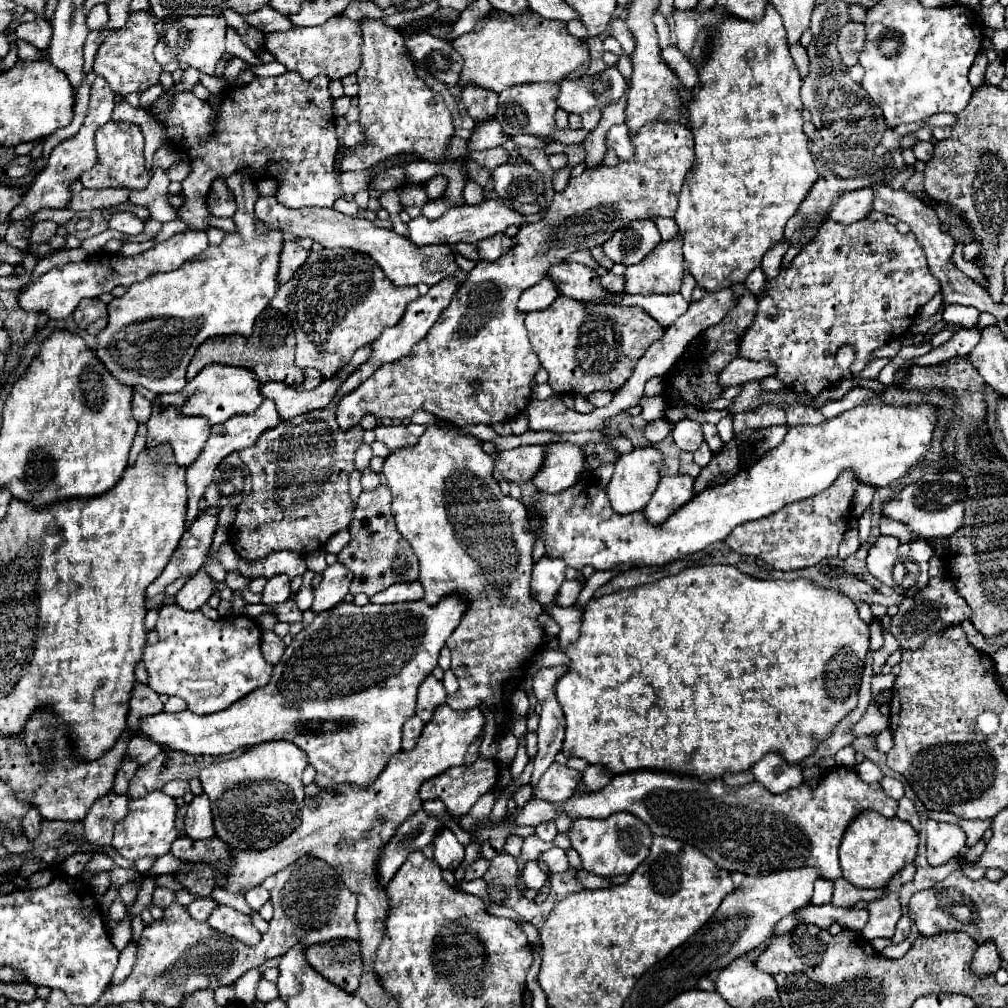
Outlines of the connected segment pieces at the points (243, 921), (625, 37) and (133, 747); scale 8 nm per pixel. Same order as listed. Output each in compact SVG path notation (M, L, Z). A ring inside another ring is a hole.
M218 905L212 915L208 917L208 925L220 933L226 933L244 945L256 945L260 941L258 929L254 929L252 921L248 915L242 915L240 911L228 907L228 905Z
M616 19L610 23L610 35L622 45L626 55L630 55L634 51L634 35L628 31L628 27L622 19Z
M134 735L132 741L128 743L128 749L124 753L124 757L134 757L134 761L138 761L138 765L146 765L150 763L162 749L162 745L150 741L148 737L142 735Z

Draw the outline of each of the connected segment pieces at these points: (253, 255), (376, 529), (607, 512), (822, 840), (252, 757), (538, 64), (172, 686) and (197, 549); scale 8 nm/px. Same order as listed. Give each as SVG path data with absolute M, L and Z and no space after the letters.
M242 169L232 173L226 183L228 187L232 187L236 200L237 210L233 220L236 221L238 231L228 233L220 245L210 245L200 257L186 261L180 269L168 273L154 273L146 281L128 287L124 297L114 297L108 303L108 325L102 329L102 333L96 335L94 353L122 385L142 385L144 389L158 395L180 391L186 385L186 367L194 351L214 335L248 337L252 333L256 317L268 307L270 299L276 295L280 287L276 275L282 251L282 231L268 231L262 223L256 225L254 205L258 199L258 177L254 177L248 169Z
M386 485L376 487L374 491L364 491L358 501L358 509L354 511L354 519L350 525L350 543L338 553L338 561L346 565L354 579L350 585L350 593L366 593L372 597L382 589L388 589L394 583L410 583L418 581L418 557L414 555L410 543L398 533L391 513L392 495Z
M872 399L816 427L792 427L774 451L766 453L750 469L742 469L738 477L702 491L660 527L650 525L640 511L630 515L614 513L606 491L600 489L596 479L582 475L576 485L560 495L538 493L536 509L542 515L540 535L548 557L562 557L574 569L582 569L584 565L612 569L622 563L662 567L682 555L724 541L742 523L762 519L788 503L828 489L842 471L852 471L856 481L864 485L888 487L924 457L934 433L934 419L936 409L932 405L894 407Z
M848 767L822 773L816 789L802 783L782 795L768 793L760 783L732 789L722 779L702 783L694 777L674 777L674 773L632 771L612 777L610 783L596 793L574 793L560 807L570 819L606 819L620 811L632 813L642 819L654 835L690 843L726 871L758 877L784 869L814 867L822 879L830 881L842 877L838 847L850 821L864 809L894 817L898 801L888 797L880 783L868 785Z
M274 741L250 747L236 759L218 761L200 771L200 783L210 799L216 835L232 849L266 849L288 837L298 825L304 807L302 771L308 765L306 753L290 741Z
M532 11L514 15L508 21L488 19L482 31L470 31L456 37L452 47L464 59L458 87L478 85L494 93L502 93L502 89L522 83L558 83L590 59L582 41L566 31L566 23L542 19Z
M178 605L162 607L156 621L158 643L148 645L144 651L144 663L150 673L148 685L160 695L182 697L196 715L222 711L250 691L264 687L270 681L272 667L260 653L262 631L250 617L248 621L238 619L238 625L242 627L234 627L226 619L212 621Z
M208 509L186 529L164 575L160 575L150 585L150 589L146 589L148 597L156 597L158 593L164 593L164 589L170 581L178 579L184 573L196 573L202 567L202 563L210 551L216 525L218 525L218 509Z

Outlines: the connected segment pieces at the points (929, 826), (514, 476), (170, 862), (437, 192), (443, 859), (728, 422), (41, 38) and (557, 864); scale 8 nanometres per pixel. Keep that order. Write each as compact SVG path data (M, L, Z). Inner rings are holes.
M928 819L926 823L926 859L930 865L942 865L950 861L966 845L966 833L960 825L938 823Z
M522 445L500 453L494 467L494 479L524 483L534 479L534 473L542 467L544 447L542 445Z
M162 855L158 861L152 863L150 871L144 873L144 877L158 877L158 875L166 875L166 873L174 873L180 871L184 865L180 863L180 859L176 859L174 855Z
M436 175L434 179L430 179L426 185L424 185L424 189L426 189L426 193L434 199L434 197L440 197L444 191L446 191L446 177L442 177L442 175Z
M442 829L434 839L434 859L442 869L456 871L464 861L464 845L458 843L450 829Z
M724 417L720 423L718 423L718 433L722 437L722 441L730 441L734 439L734 431L732 431L732 419L730 417Z
M34 19L30 23L20 23L16 27L16 37L34 45L36 49L48 49L52 37L52 25L44 19Z
M552 847L550 851L542 853L540 859L548 863L548 867L550 867L552 873L562 873L562 871L568 871L568 869L570 869L570 863L568 863L568 857L566 857L566 851L560 849L560 847Z

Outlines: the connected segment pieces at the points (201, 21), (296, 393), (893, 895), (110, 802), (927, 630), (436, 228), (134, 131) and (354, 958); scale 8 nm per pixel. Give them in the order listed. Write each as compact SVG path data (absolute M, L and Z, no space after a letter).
M182 17L178 21L160 21L158 29L162 29L162 33L160 33L160 41L154 49L156 61L160 65L166 65L176 59L180 63L188 63L190 67L196 67L202 73L214 75L218 61L226 53L226 49L224 49L226 27L228 25L226 25L224 17Z
M362 347L354 353L354 357L342 367L342 371L338 375L334 375L332 379L324 379L316 389L312 391L304 391L304 389L294 389L288 387L284 383L266 383L260 387L262 397L268 397L276 403L278 409L278 417L282 421L288 421L296 415L314 411L314 409L322 409L328 405L328 401L332 401L332 397L336 395L336 389L340 387L340 383L354 373L370 355L370 347Z
M916 863L906 865L886 885L888 887L886 897L868 903L870 919L868 919L868 923L862 931L862 936L866 940L870 941L876 939L876 937L888 937L890 939L894 935L894 927L896 927L896 923L902 915L902 909L900 909L900 903L898 903L898 891L906 881L910 881L914 877L914 873L916 873Z
M114 791L100 797L84 819L86 841L92 845L110 845L114 837L114 825L126 817L128 797L118 797Z
M932 577L928 587L918 591L912 599L906 597L900 603L898 613L890 619L890 633L896 637L900 649L918 649L920 647L920 637L940 633L942 625L958 625L970 617L970 607L968 603L956 593L954 583L948 577Z
M484 201L482 205L458 205L442 213L438 219L426 219L424 215L412 219L408 223L408 239L416 243L418 247L424 245L434 245L434 243L446 243L446 245L456 245L456 243L478 243L480 239L492 237L496 233L504 233L506 227L510 225L520 225L522 215L518 211L512 211L504 207L500 201Z
M108 121L96 133L96 165L82 173L80 181L88 189L108 189L108 187L126 187L126 189L144 189L152 177L152 171L146 169L144 161L144 135L134 123L114 123Z
M334 939L322 945L306 947L306 961L312 969L322 973L324 979L354 993L362 975L362 955L360 945L352 939Z

